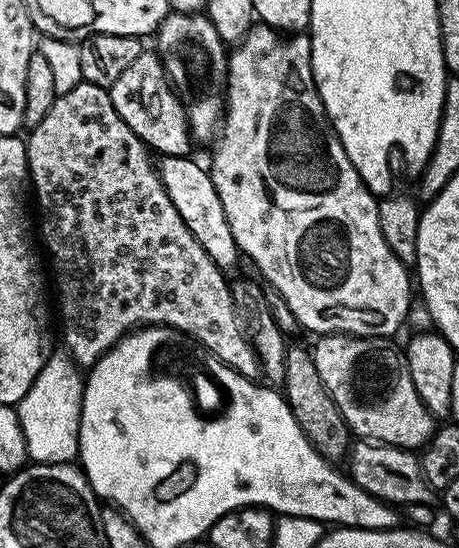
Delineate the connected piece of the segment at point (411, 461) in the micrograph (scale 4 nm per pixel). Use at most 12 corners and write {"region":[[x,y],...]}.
{"region":[[356,440],[346,473],[396,508],[433,501],[413,451]]}

